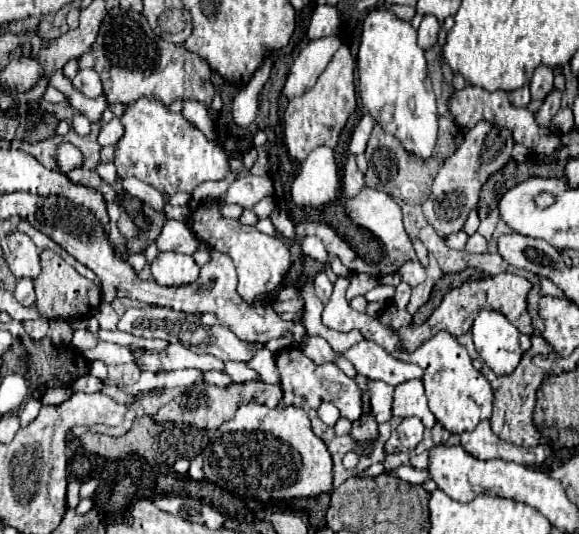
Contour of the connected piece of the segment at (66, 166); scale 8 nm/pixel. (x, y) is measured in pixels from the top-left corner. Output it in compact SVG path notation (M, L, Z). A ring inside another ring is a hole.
M62 143L62 145L58 147L58 165L60 165L60 169L62 169L64 173L72 171L72 169L78 167L80 163L82 163L82 155L80 155L80 151L78 151L74 145Z

